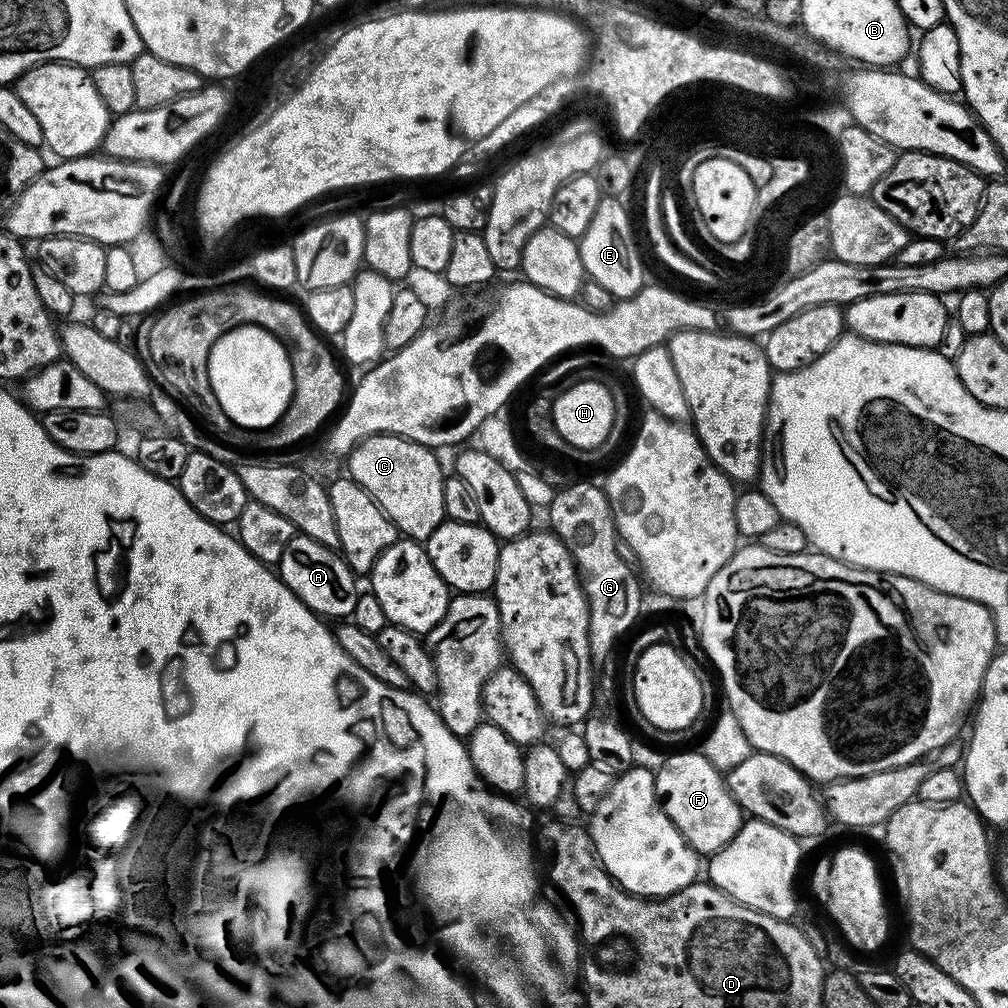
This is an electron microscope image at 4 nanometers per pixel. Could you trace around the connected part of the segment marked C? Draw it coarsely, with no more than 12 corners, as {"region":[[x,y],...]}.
{"region":[[368,436],[347,475],[407,539],[446,520],[433,449]]}

